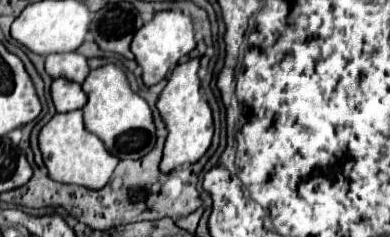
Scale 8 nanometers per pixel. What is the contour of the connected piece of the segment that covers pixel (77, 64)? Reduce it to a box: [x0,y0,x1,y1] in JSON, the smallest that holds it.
[45,52,89,82]

